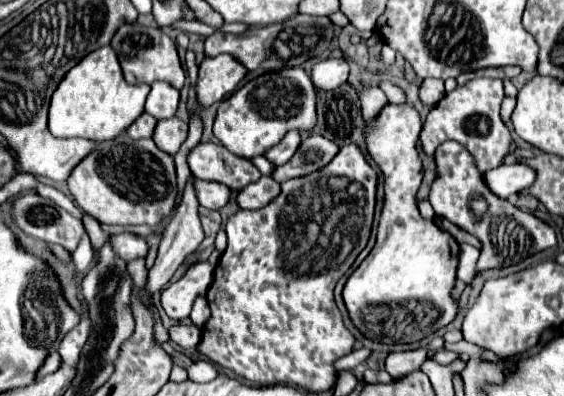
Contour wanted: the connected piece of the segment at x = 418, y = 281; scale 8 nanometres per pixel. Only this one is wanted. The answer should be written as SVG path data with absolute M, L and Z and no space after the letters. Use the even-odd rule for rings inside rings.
M387 104L373 122L367 122L367 152L375 158L385 176L385 208L379 222L377 244L363 264L347 278L343 288L343 302L353 326L365 338L379 344L407 344L423 340L439 328L447 326L457 314L457 304L451 300L449 292L455 284L459 244L433 220L423 220L415 202L415 192L421 184L421 158L417 152L421 126L423 122L419 112L409 104Z

